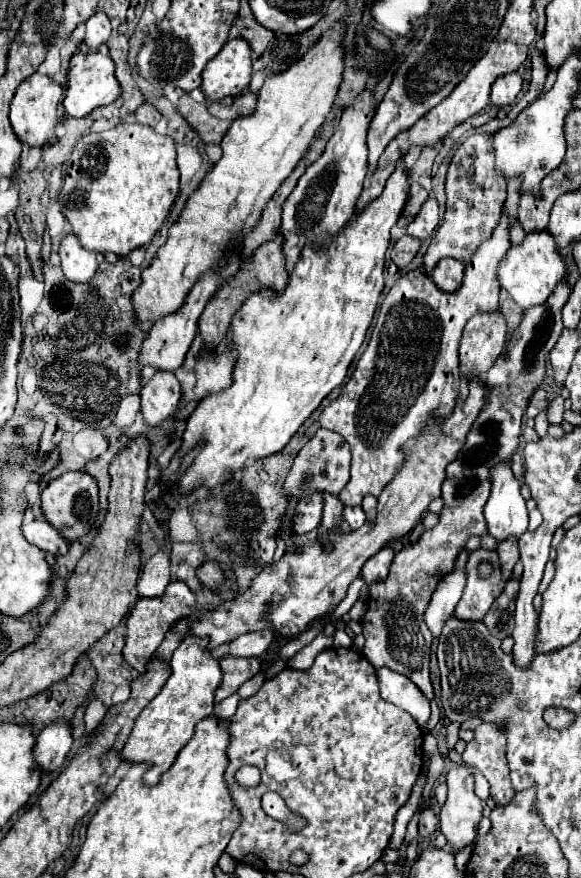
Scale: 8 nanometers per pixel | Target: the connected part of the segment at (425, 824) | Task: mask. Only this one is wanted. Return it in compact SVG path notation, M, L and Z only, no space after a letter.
M427 807L419 815L419 837L425 839L425 837L433 835L435 829L437 829L437 815L435 815L435 811L431 807Z

